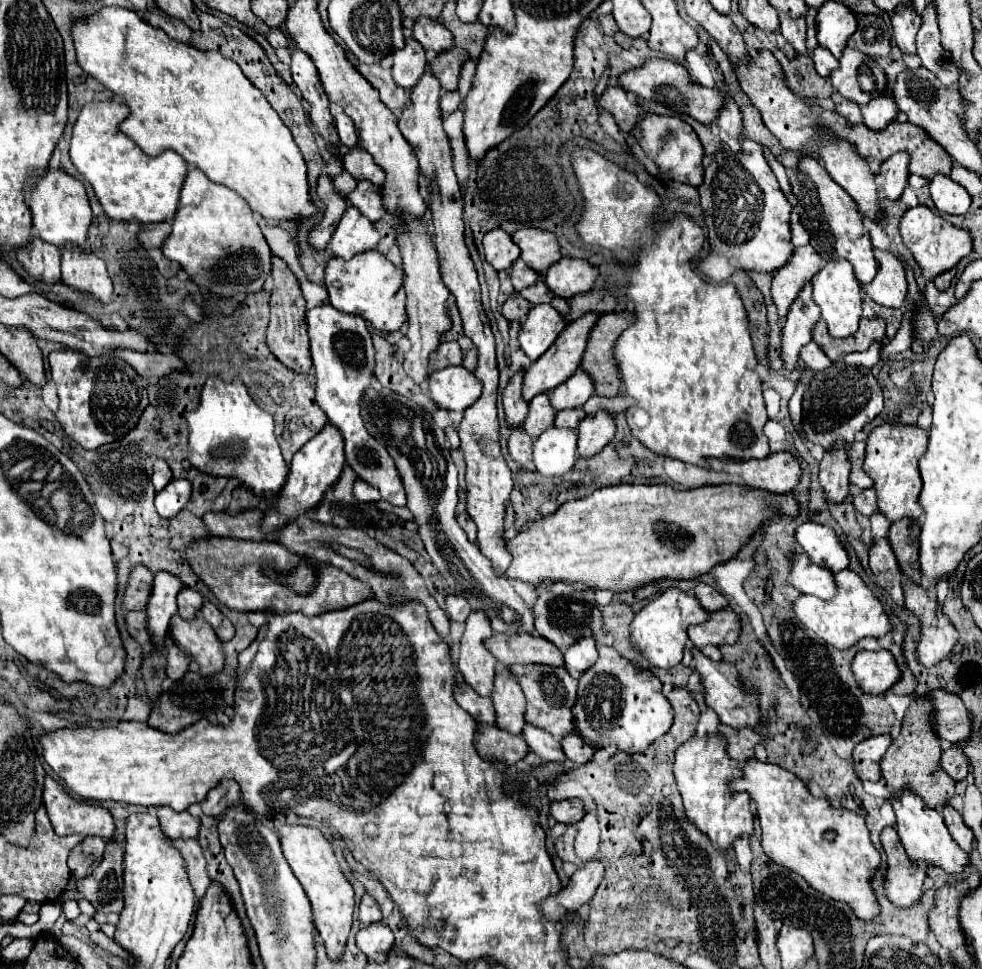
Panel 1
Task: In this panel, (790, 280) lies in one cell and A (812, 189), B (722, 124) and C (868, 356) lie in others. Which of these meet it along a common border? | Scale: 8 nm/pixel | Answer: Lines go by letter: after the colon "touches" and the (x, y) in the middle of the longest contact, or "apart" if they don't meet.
A: touches (816, 252)
B: touches (787, 262)
C: apart

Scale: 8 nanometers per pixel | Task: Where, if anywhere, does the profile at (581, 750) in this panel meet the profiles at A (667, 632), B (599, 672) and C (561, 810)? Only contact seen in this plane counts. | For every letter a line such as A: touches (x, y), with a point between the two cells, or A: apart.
A: apart
B: touches (585, 740)
C: apart

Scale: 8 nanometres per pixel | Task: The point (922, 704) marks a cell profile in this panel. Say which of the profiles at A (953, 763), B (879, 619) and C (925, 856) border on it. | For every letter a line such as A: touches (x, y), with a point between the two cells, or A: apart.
A: touches (944, 769)
B: apart
C: touches (918, 796)

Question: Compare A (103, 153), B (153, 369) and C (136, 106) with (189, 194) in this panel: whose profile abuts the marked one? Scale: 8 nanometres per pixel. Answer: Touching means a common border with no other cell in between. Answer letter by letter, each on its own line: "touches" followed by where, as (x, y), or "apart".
A: touches (180, 193)
B: apart
C: touches (228, 188)

